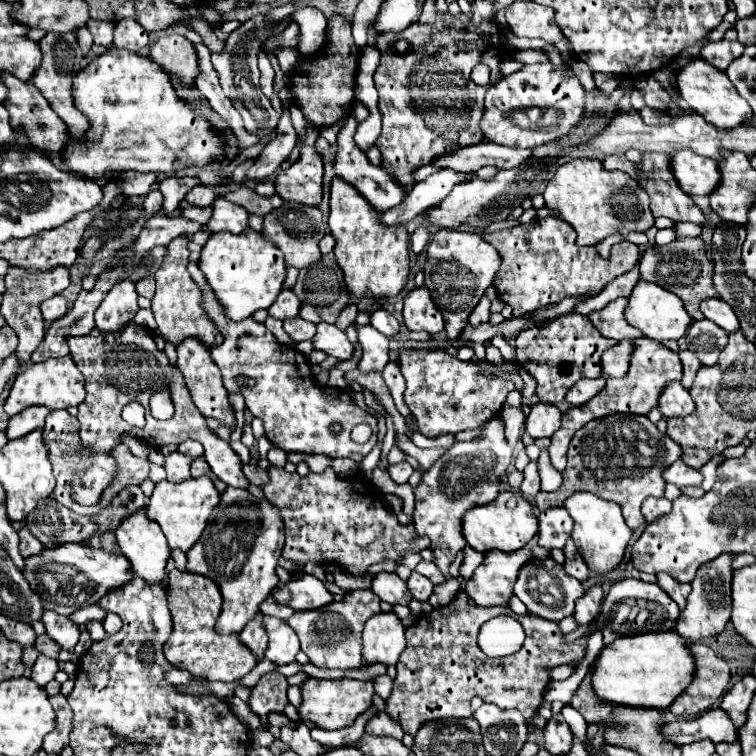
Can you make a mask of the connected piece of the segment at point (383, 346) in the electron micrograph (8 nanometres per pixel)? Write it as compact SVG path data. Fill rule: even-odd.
M371 324L357 326L353 328L359 334L359 344L363 350L359 370L371 372L371 370L383 370L385 364L389 362L389 338L383 336L379 330L375 330Z

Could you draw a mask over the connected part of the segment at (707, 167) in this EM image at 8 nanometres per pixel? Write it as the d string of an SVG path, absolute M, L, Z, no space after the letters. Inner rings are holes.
M689 148L671 152L671 172L679 188L687 194L711 194L711 188L719 184L717 162L699 156Z

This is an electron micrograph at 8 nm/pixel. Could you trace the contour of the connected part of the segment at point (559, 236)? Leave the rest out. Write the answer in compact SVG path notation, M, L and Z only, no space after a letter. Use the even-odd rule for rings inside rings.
M553 216L487 234L485 240L499 250L503 260L493 286L497 288L501 302L509 304L513 314L519 316L529 314L539 306L555 304L565 296L597 294L613 278L631 270L639 260L639 248L631 242L611 246L609 258L603 258L597 252L597 246L577 246L575 230L567 222ZM525 242L529 242L529 246Z

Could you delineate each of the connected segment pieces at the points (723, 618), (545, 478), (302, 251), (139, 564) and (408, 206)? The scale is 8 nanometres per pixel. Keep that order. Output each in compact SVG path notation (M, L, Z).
M721 554L719 558L703 564L703 568L699 568L695 580L691 582L693 590L687 598L687 608L681 612L681 616L677 620L675 630L681 636L695 642L695 640L723 632L723 628L731 616L731 574L733 574L731 554Z
M541 448L539 470L541 470L541 490L543 490L543 492L547 492L547 490L557 490L557 486L559 486L559 482L561 482L561 474L551 468L547 448Z
M285 202L281 208L271 210L263 218L263 236L267 236L285 254L285 264L295 266L295 268L311 266L321 258L317 244L325 236L325 232L327 232L327 226L323 222L323 214L319 206Z
M139 508L137 512L133 512L131 516L123 518L121 524L117 526L117 542L123 548L123 554L129 558L131 566L135 572L139 572L139 576L149 582L149 584L157 584L165 578L165 566L169 560L169 546L167 546L167 538L163 536L163 530L159 528L159 524L155 520L151 520L147 516L147 508Z
M451 168L437 170L423 182L417 182L411 194L407 194L401 204L383 212L383 224L407 224L417 214L439 206L443 198L453 190L453 186L465 180L465 176L465 172L457 172Z

